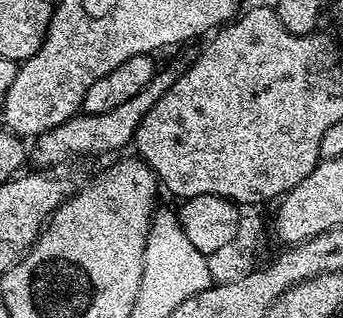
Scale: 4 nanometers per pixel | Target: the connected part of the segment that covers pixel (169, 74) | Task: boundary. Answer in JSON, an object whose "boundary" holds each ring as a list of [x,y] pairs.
{"boundary":[[[167,64],[163,68],[158,67],[142,92],[136,93],[130,100],[125,100],[118,107],[111,108],[111,112],[95,114],[79,112],[75,117],[64,121],[63,124],[49,129],[34,139],[29,152],[30,159],[39,165],[36,167],[51,170],[54,169],[53,166],[59,166],[73,158],[105,154],[111,150],[119,150],[125,145],[128,147],[143,116],[155,106],[155,101],[159,100],[172,84],[175,84],[181,71],[180,65],[175,64]]]}

